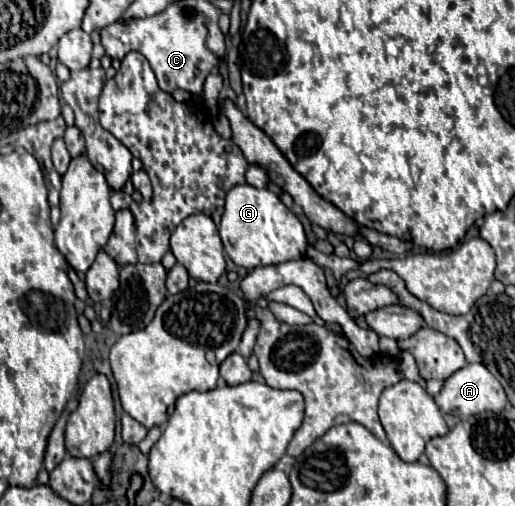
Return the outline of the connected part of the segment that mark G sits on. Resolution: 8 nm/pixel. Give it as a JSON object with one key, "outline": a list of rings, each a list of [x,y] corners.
{"outline":[[[239,184],[227,192],[219,234],[229,258],[237,266],[249,270],[255,266],[299,260],[307,250],[307,236],[299,218],[281,202],[277,194],[251,184]]]}

